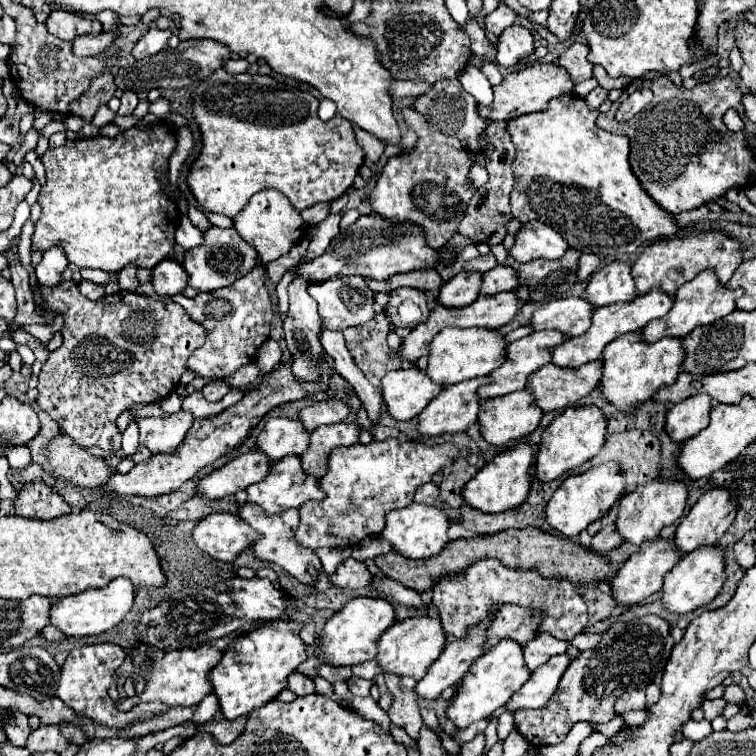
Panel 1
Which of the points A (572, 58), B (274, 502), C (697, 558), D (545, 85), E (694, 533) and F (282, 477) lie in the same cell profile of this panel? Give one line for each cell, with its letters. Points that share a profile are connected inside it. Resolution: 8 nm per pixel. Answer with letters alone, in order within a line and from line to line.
A
B F
C
D
E

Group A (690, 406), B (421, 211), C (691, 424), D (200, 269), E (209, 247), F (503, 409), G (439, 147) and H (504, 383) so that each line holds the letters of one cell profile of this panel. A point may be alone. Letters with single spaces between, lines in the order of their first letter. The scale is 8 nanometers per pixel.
A C
B G
D E
F
H

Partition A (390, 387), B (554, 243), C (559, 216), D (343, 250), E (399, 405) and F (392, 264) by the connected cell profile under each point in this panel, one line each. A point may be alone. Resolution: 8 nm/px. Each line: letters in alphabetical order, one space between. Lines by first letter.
A E
B
C
D F

